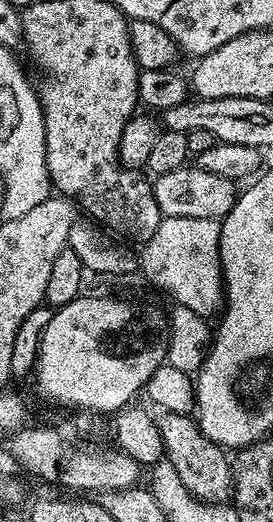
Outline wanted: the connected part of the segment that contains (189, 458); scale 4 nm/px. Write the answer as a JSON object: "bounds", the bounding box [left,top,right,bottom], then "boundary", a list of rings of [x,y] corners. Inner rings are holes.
{"bounds":[156,412,234,505],"boundary":[[[159,412],[156,424],[162,436],[162,448],[165,460],[176,467],[180,483],[198,501],[207,501],[209,505],[229,502],[234,496],[234,466],[227,450],[212,443],[199,429],[193,416],[184,413]]]}

